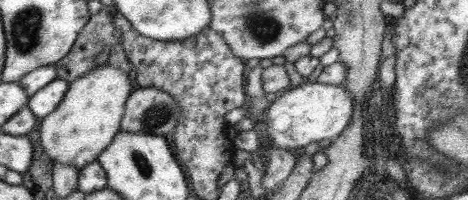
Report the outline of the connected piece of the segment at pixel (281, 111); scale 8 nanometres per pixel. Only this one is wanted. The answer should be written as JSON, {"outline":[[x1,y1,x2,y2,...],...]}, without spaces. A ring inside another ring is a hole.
{"outline":[[303,82,277,97,265,112,268,136,274,141,274,147,302,152,309,143,330,140,344,131,352,121,354,98,342,84]]}

